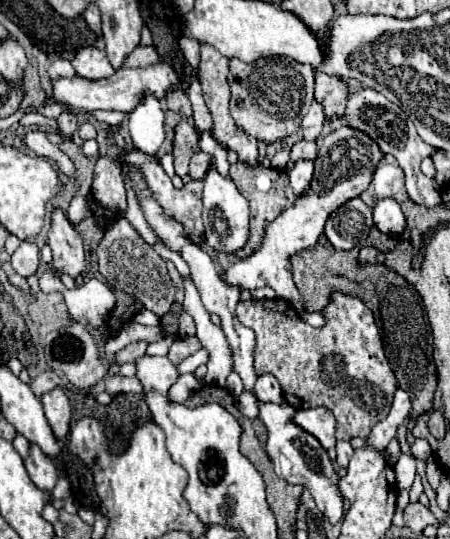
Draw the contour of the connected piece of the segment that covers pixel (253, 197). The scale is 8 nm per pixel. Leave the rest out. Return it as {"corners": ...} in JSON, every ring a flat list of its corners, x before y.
{"corners":[[232,164,230,166,230,178,236,178,236,188,240,190,240,194,250,202,250,236,248,236,248,244,236,252,238,258,246,258,250,256,260,244,262,244,262,236,264,236,264,228,284,210,294,202,294,192,288,184,288,176,284,170,272,170,272,168,264,168,262,164,254,164,254,168,250,168,248,164]]}

